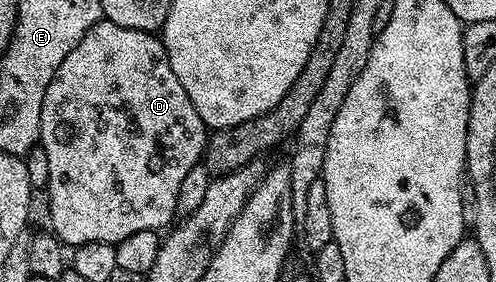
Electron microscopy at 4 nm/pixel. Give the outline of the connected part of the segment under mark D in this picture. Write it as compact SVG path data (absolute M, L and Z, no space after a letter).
M107 19L94 24L65 54L65 62L57 66L57 74L53 82L45 90L45 102L41 102L41 130L39 131L39 144L43 146L46 157L49 158L49 180L45 189L48 196L47 208L51 211L50 231L67 246L78 246L89 242L105 242L106 244L119 244L129 234L138 234L141 230L163 230L163 227L177 216L177 190L181 190L181 182L185 174L193 170L195 164L200 163L209 139L209 129L201 122L197 110L193 110L193 102L189 102L189 94L185 94L185 86L177 82L177 74L173 74L173 66L169 66L167 51L162 39L158 35L129 30L125 26L117 26Z

